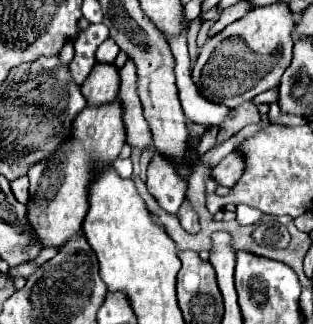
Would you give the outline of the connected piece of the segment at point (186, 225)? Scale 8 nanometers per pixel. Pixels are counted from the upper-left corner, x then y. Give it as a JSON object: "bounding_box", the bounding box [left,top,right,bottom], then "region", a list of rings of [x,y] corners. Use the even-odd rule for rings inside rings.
{"bounding_box":[177,197,201,233],"region":[[[187,197],[183,199],[183,205],[179,207],[177,217],[179,217],[181,227],[183,227],[187,233],[199,233],[199,231],[201,231],[201,227],[199,227],[199,215],[193,211],[193,207],[189,205],[189,199],[187,199]]]}

